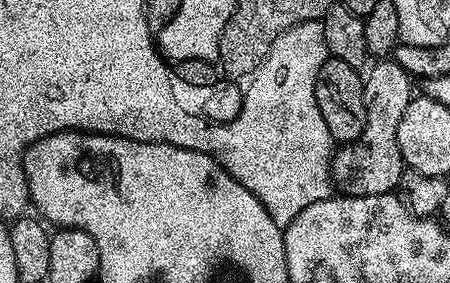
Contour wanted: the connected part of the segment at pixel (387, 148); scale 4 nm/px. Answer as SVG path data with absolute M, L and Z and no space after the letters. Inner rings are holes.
M382 58L369 65L362 86L366 125L357 140L341 145L330 162L330 174L348 196L375 196L394 192L401 185L404 165L400 154L400 142L396 142L396 130L408 102L416 92L415 81L392 58Z

